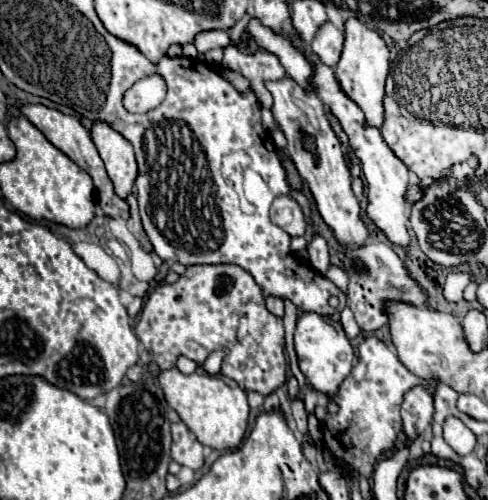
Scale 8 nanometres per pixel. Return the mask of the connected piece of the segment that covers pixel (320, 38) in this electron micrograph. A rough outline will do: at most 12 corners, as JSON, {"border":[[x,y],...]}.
{"border":[[326,21],[310,49],[334,67],[342,53],[344,33]]}

